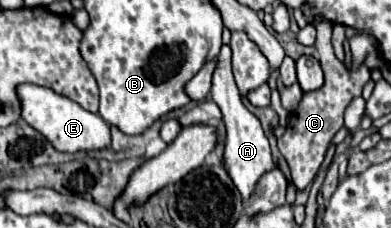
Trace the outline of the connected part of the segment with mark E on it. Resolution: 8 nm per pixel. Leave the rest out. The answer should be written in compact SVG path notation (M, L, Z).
M22 85L18 93L22 99L22 119L28 125L32 125L38 133L42 133L56 151L76 153L76 151L100 151L110 147L110 127L98 113L90 113L76 101L40 85Z

